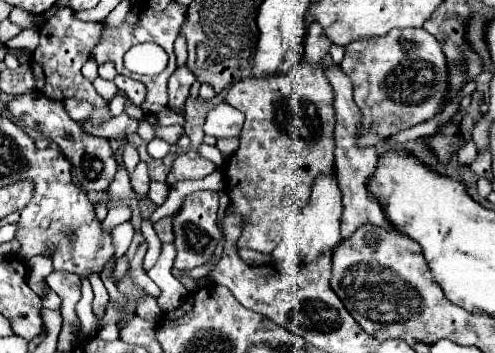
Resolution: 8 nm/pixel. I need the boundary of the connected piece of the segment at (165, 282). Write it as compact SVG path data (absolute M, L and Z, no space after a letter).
M162 245L162 253L158 257L158 263L148 271L148 277L158 285L160 297L158 305L164 313L170 313L170 309L176 309L184 297L186 297L186 287L170 273L172 269L172 259L174 259L174 245Z

